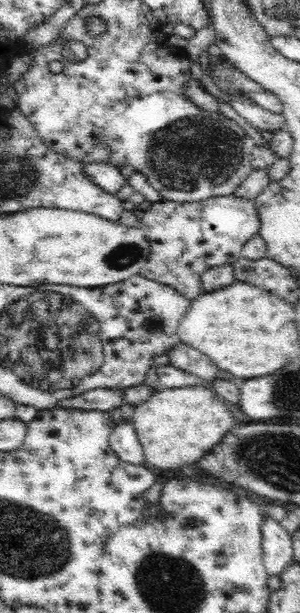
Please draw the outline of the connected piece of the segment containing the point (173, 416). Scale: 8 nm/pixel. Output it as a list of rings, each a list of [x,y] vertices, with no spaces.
[[[203,385],[177,389],[159,388],[147,401],[134,406],[132,424],[143,448],[144,463],[149,469],[179,469],[185,465],[193,466],[199,459],[203,459],[229,433],[229,429],[233,429],[235,419],[227,411],[227,405],[215,397],[209,385]]]

